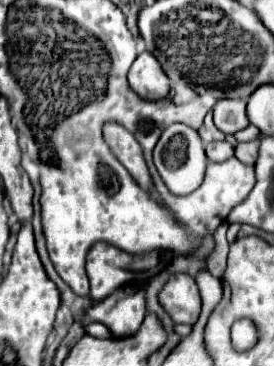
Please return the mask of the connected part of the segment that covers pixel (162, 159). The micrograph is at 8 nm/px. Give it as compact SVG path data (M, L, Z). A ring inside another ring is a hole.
M176 122L176 124L168 126L162 132L162 136L160 136L160 140L158 140L156 148L154 148L154 164L156 164L162 180L166 182L166 186L170 188L172 194L184 196L184 194L194 192L204 180L206 162L208 162L208 158L204 154L204 144L200 140L198 130L194 130L194 128L190 128L190 126L182 124L182 122Z

